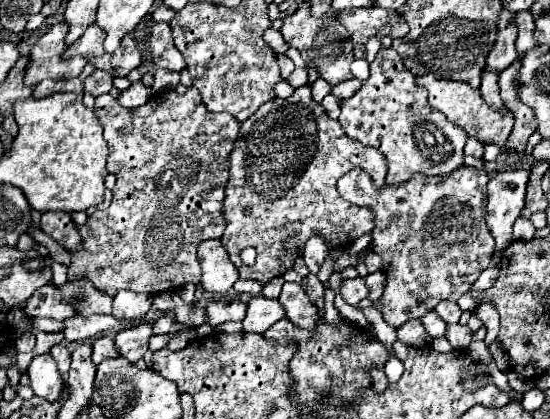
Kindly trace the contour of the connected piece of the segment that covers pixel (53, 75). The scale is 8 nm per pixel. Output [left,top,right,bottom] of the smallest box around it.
[24,21,87,85]

